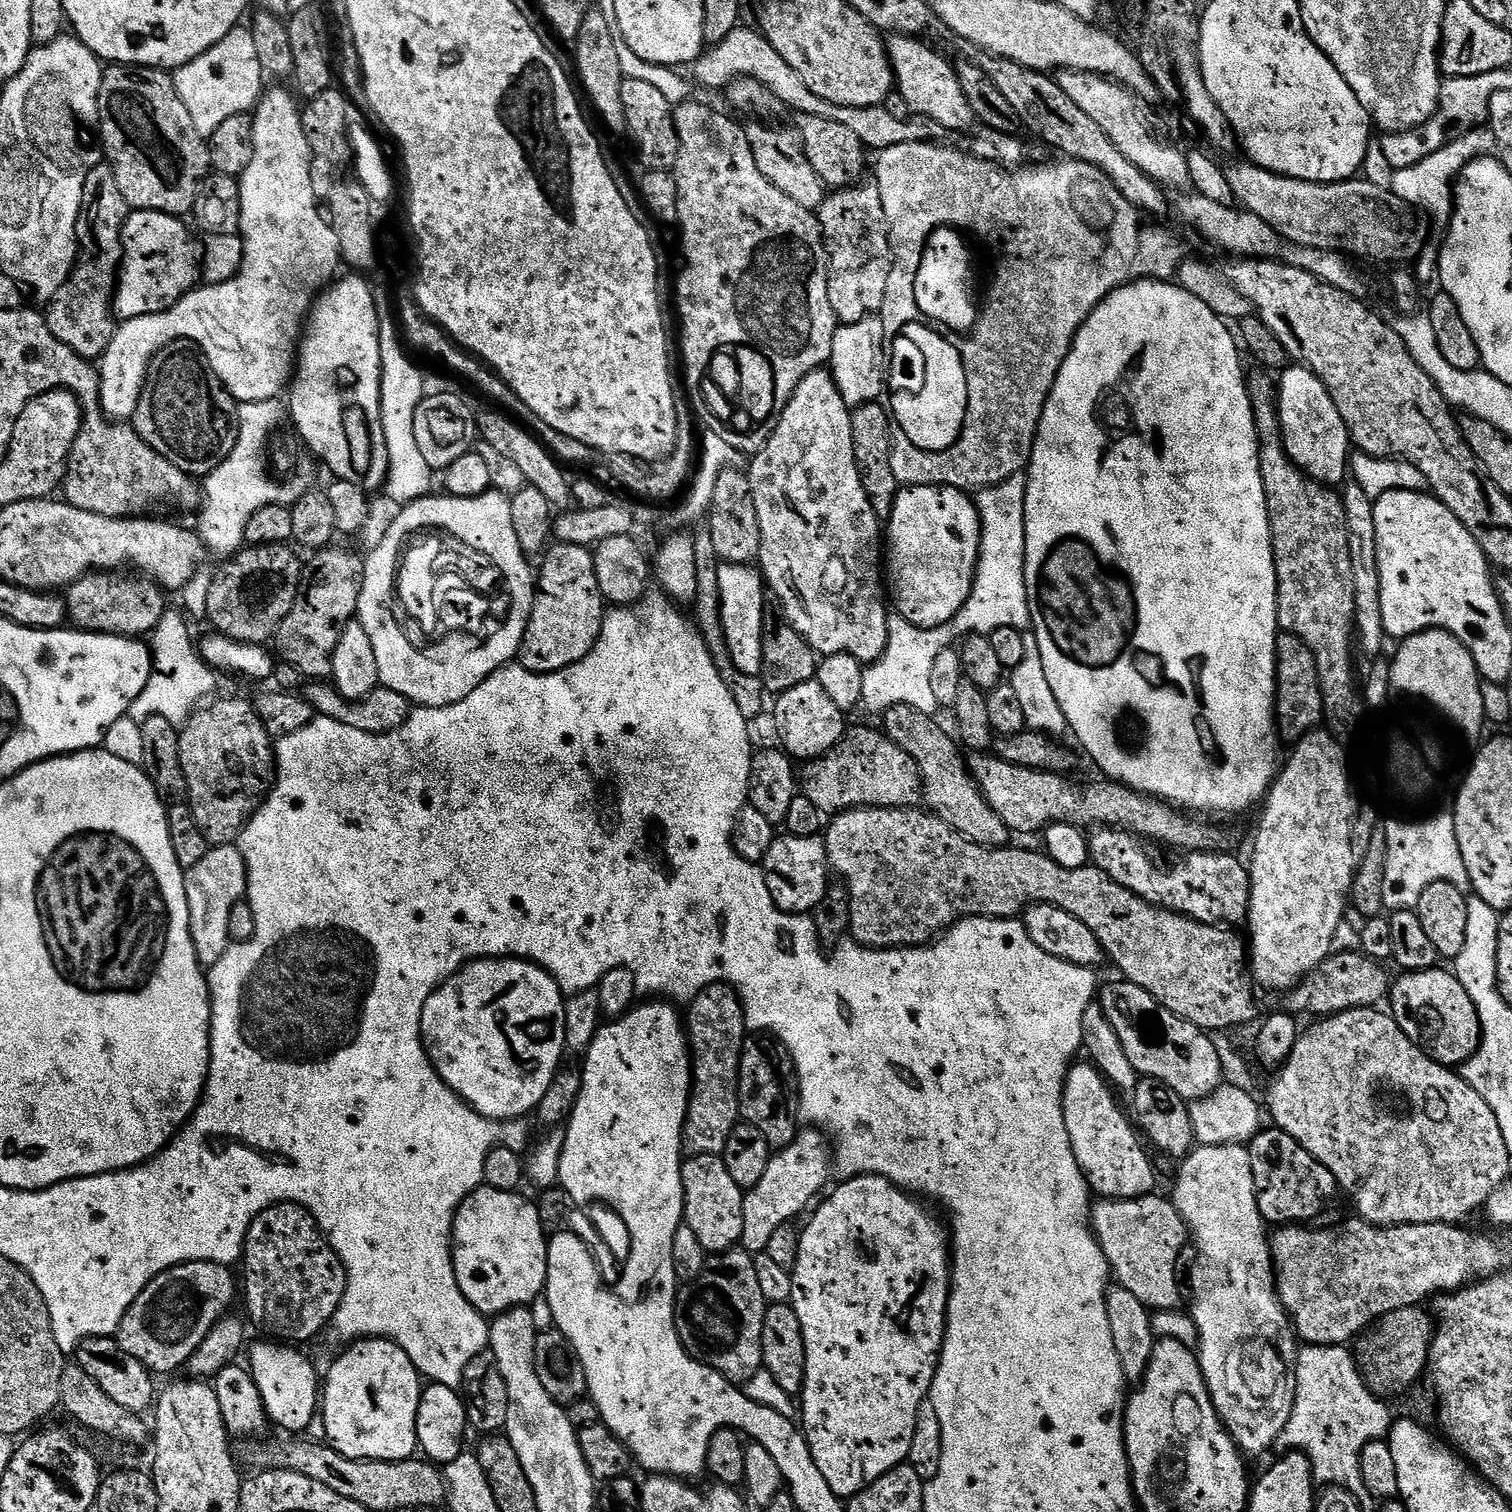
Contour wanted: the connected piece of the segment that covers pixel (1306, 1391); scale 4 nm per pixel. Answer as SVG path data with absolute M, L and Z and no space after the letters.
M1308 1344L1299 1349L1298 1363L1294 1368L1296 1401L1290 1414L1290 1422L1286 1422L1279 1443L1285 1444L1285 1449L1301 1450L1306 1453L1311 1459L1316 1479L1321 1485L1343 1486L1349 1488L1351 1492L1360 1494L1365 1491L1360 1456L1370 1441L1383 1440L1392 1431L1394 1415L1392 1416L1391 1410L1388 1409L1387 1402L1379 1400L1372 1393L1373 1385L1366 1379L1353 1349L1352 1352L1350 1349L1351 1347L1343 1344Z

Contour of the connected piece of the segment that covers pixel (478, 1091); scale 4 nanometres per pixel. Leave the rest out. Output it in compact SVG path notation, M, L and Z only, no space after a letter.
M519 958L473 960L471 964L466 964L459 972L455 972L446 983L436 988L434 994L430 994L430 998L422 1010L422 1032L425 1041L430 1042L433 1049L436 1047L444 1055L444 1061L439 1061L438 1064L440 1076L484 1116L497 1122L510 1122L514 1116L524 1116L527 1112L529 1114L535 1113L536 1107L542 1102L542 1098L546 1098L546 1090L550 1090L550 1082L554 1082L557 1072L562 1067L560 1059L563 1058L564 1054L566 1055L565 1044L567 1042L566 993L552 973L541 968L538 964L533 964L530 960Z

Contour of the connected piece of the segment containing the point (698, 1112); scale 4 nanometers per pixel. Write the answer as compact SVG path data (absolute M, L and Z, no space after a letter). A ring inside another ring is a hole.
M712 984L708 988L700 991L699 996L691 1001L688 1016L686 1012L686 1026L690 1031L690 1050L694 1055L694 1089L692 1094L692 1102L688 1108L688 1122L685 1125L686 1144L691 1151L696 1154L703 1154L706 1156L714 1156L723 1153L728 1147L728 1139L730 1134L735 1130L736 1125L741 1123L742 1109L740 1107L740 1063L742 1062L742 1054L744 1053L744 1042L750 1035L750 1025L746 1015L746 1007L740 993L730 984Z

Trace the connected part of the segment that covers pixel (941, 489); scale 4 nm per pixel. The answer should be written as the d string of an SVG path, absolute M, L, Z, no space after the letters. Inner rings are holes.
M917 484L915 486L904 486L897 491L896 501L892 507L892 515L886 520L886 536L892 539L892 576L890 572L890 596L894 601L901 617L907 617L921 630L940 627L948 624L956 615L958 610L972 596L972 588L976 585L976 564L980 561L980 535L982 533L980 511L975 499L967 491L959 488L950 488L942 484Z

